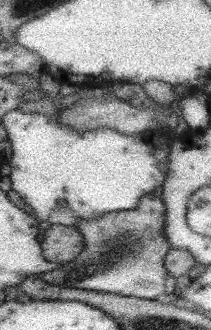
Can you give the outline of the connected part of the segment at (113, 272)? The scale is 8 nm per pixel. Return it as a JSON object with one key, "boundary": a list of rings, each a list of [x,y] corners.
{"boundary":[[[151,192],[139,198],[139,206],[134,210],[125,210],[101,214],[93,219],[75,221],[74,228],[82,237],[83,250],[72,261],[64,266],[39,275],[47,284],[69,286],[69,288],[83,288],[93,292],[104,292],[119,296],[131,296],[143,300],[153,300],[159,294],[171,294],[175,290],[175,277],[169,275],[163,267],[163,256],[167,254],[169,242],[164,237],[163,216],[165,212],[162,201]]]}

